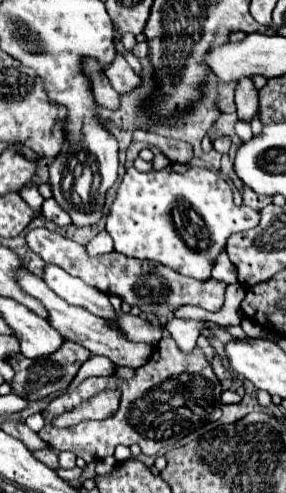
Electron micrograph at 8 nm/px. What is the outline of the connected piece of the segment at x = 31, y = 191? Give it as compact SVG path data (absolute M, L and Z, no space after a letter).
M24 186L22 192L20 192L20 196L22 196L24 202L28 202L34 210L40 210L40 206L42 206L42 202L44 202L42 194L38 192L38 186Z

